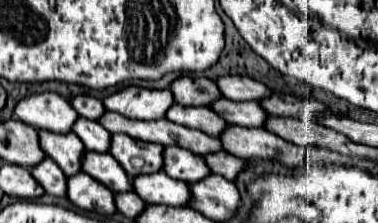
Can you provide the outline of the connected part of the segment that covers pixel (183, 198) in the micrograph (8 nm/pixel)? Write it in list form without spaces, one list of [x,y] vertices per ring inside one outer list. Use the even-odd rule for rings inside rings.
[[[140,174],[132,178],[132,190],[146,204],[166,204],[166,206],[186,206],[190,200],[188,184],[182,180],[172,180],[168,174]]]

